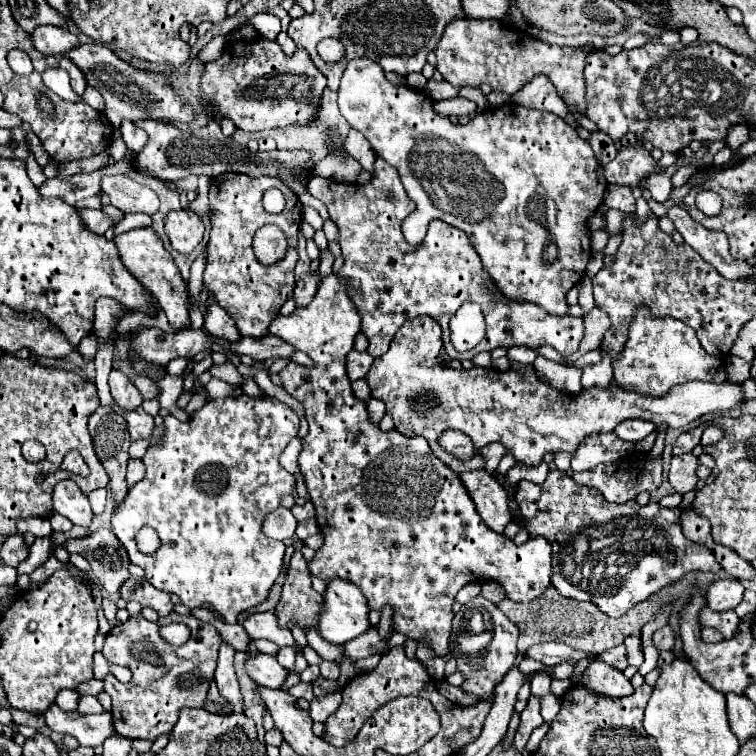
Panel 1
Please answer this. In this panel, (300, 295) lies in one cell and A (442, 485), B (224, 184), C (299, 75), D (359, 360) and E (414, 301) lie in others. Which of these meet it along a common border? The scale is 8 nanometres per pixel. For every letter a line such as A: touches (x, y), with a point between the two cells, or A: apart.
A: touches (312, 296)
B: touches (293, 289)
C: apart
D: apart
E: apart

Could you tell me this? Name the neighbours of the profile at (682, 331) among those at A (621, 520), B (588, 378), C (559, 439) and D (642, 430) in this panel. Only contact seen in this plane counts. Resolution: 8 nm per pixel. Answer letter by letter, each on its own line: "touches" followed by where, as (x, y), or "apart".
A: apart
B: touches (612, 371)
C: touches (669, 389)
D: apart

